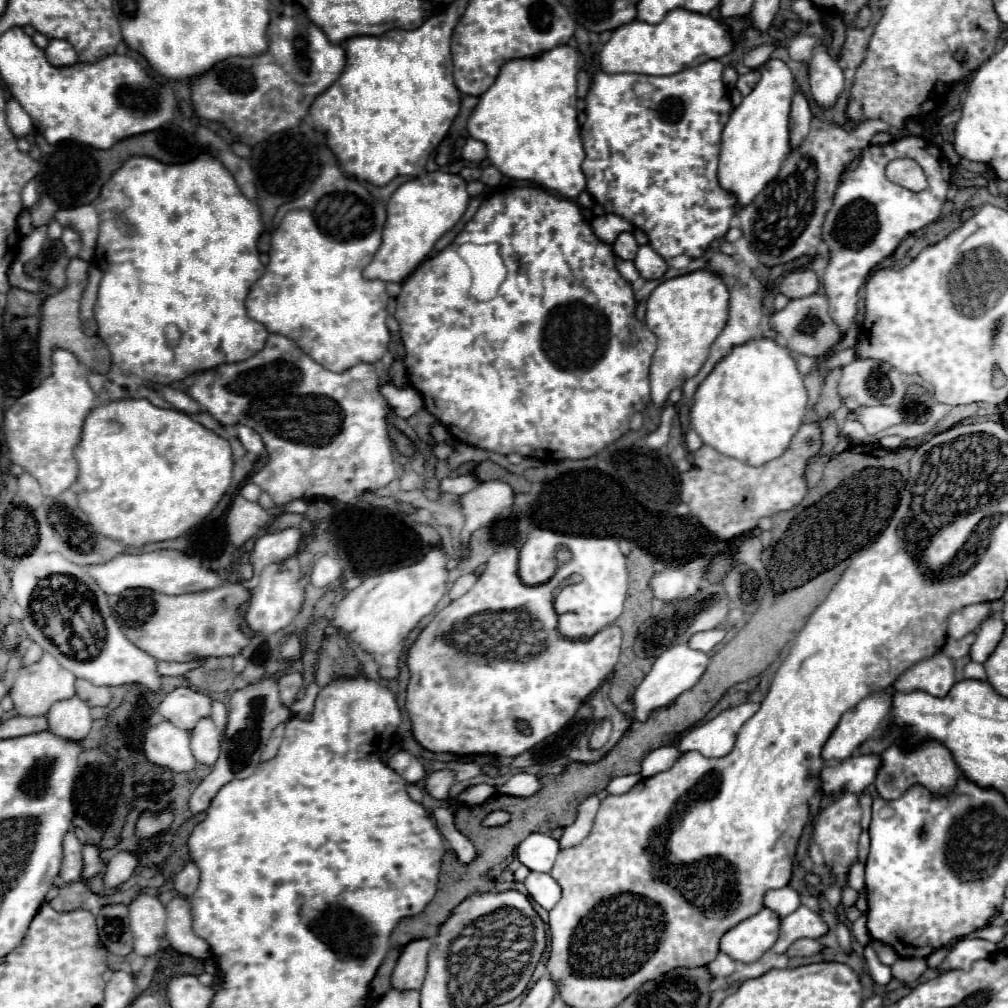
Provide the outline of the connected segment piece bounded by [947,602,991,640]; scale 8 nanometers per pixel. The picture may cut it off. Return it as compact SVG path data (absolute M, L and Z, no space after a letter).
M983 602L983 604L971 604L971 606L965 606L961 608L959 612L951 614L949 616L949 636L959 640L971 632L975 632L979 628L979 624L983 622L983 618L987 616L989 612L989 602Z

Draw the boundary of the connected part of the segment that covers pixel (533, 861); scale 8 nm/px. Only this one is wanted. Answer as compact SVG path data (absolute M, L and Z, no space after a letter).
M529 834L517 848L517 858L531 872L549 872L559 854L559 842L549 834Z

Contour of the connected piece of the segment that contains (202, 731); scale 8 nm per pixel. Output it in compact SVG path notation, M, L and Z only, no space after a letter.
M203 716L191 730L191 750L197 762L213 764L219 758L219 740L223 734L215 728L211 716Z

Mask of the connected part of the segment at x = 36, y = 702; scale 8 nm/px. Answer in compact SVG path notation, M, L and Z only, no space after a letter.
M43 654L39 662L35 664L29 664L29 666L23 666L11 686L11 700L15 704L15 712L21 714L21 716L41 716L41 714L47 714L47 710L59 702L59 700L65 700L65 698L71 698L75 696L75 676L65 670L51 654Z

